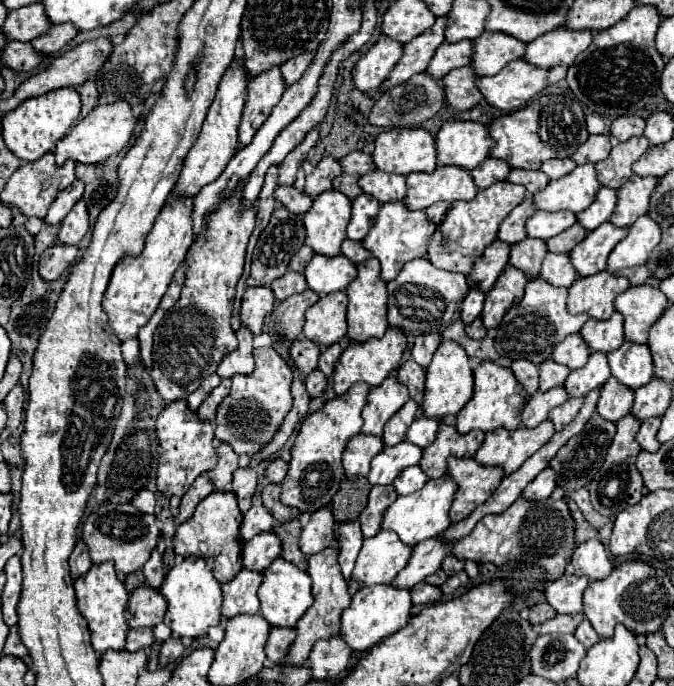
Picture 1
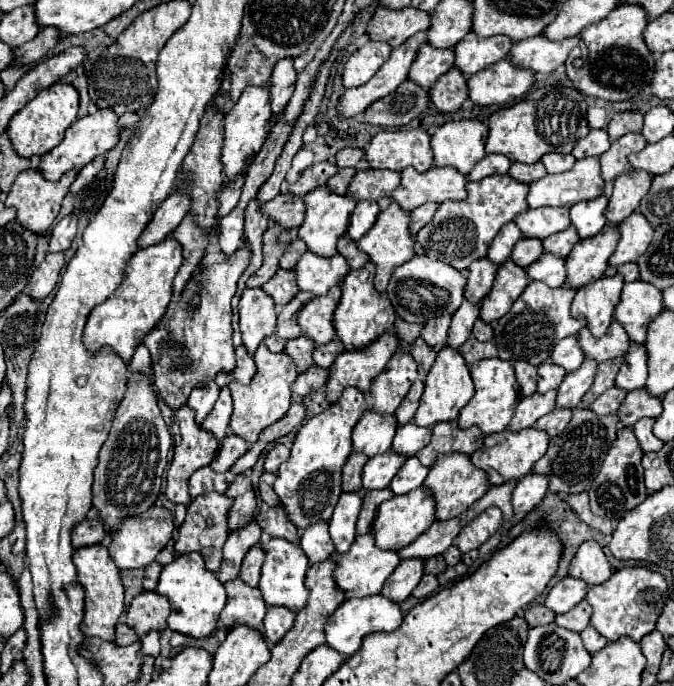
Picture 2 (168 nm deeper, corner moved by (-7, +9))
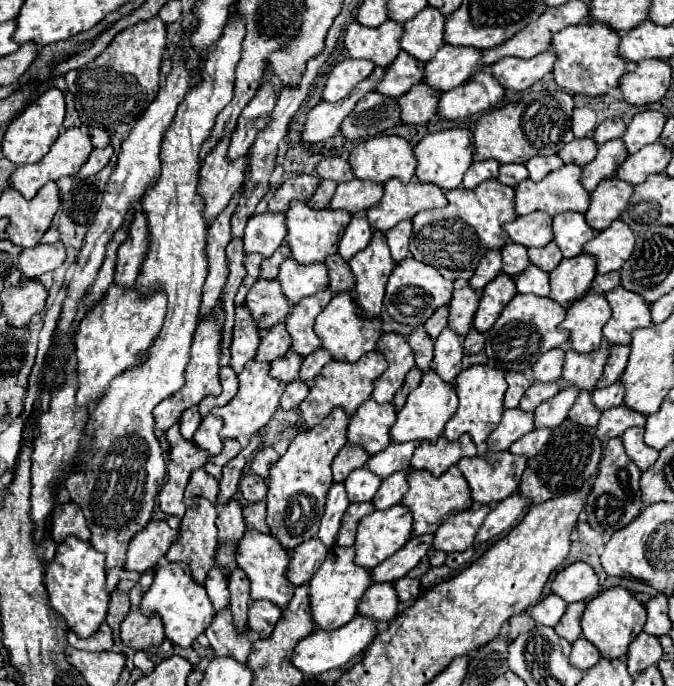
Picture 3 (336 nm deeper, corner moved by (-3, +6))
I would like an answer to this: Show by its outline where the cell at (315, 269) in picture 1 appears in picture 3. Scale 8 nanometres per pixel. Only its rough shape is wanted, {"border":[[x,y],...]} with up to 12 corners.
{"border":[[289,257],[277,279],[299,303],[329,285],[327,265],[301,265]]}

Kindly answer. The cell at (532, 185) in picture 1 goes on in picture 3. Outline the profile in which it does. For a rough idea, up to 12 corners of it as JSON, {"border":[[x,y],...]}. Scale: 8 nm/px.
{"border":[[501,165],[499,181],[515,187],[529,177],[525,165]]}

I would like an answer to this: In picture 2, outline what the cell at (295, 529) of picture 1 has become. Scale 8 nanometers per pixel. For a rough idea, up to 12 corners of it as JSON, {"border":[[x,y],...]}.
{"border":[[281,506],[257,510],[255,520],[265,534],[299,544]]}

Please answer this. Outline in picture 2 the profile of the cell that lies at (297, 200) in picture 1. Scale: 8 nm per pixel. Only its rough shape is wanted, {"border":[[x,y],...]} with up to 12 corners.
{"border":[[279,194],[261,206],[283,230],[303,222],[305,204]]}

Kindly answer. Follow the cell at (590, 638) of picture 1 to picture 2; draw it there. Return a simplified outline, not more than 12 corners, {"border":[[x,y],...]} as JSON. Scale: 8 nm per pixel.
{"border":[[591,626],[581,632],[585,650],[599,652],[607,644]]}

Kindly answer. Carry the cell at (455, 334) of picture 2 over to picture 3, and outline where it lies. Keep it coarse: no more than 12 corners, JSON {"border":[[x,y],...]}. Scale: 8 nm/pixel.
{"border":[[445,327],[435,341],[433,369],[453,383],[463,337]]}

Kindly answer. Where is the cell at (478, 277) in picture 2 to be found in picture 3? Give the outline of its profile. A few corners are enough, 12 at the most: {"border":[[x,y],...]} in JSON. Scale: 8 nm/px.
{"border":[[453,291],[449,327],[467,335],[479,307],[479,293]]}

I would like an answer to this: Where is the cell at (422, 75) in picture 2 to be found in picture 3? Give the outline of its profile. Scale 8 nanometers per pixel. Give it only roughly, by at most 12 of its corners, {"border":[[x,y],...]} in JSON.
{"border":[[401,51],[377,91],[401,97],[421,79],[423,63]]}

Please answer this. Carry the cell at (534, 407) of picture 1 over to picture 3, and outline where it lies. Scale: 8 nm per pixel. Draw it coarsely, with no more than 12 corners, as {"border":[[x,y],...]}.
{"border":[[505,409],[487,439],[487,449],[509,449],[535,427],[529,411]]}

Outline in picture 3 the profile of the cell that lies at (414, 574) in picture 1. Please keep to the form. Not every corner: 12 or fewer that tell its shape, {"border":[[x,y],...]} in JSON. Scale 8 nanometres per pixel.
{"border":[[393,581],[373,583],[359,613],[375,621],[395,617],[399,597]]}

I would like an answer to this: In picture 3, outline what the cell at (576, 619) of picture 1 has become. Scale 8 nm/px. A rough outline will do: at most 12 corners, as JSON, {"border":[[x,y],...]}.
{"border":[[571,603],[555,625],[569,643],[581,637],[585,603]]}

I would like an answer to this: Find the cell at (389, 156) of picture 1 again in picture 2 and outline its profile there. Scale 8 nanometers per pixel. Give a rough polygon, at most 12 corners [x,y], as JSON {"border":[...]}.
{"border":[[389,130],[373,136],[365,158],[375,170],[433,166],[429,134]]}

